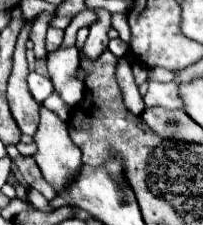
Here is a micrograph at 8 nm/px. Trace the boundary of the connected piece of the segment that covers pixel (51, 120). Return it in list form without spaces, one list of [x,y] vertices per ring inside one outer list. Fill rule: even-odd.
[[[40,105],[40,125],[34,141],[38,145],[34,161],[38,163],[44,179],[60,193],[70,183],[74,173],[78,173],[82,153],[72,143],[68,125],[44,105]]]

